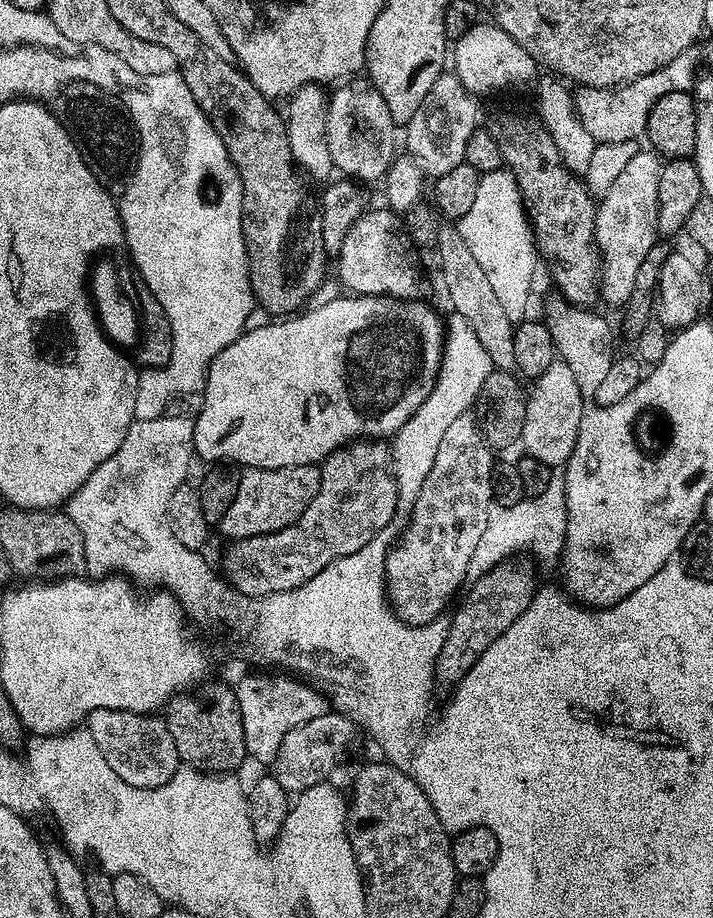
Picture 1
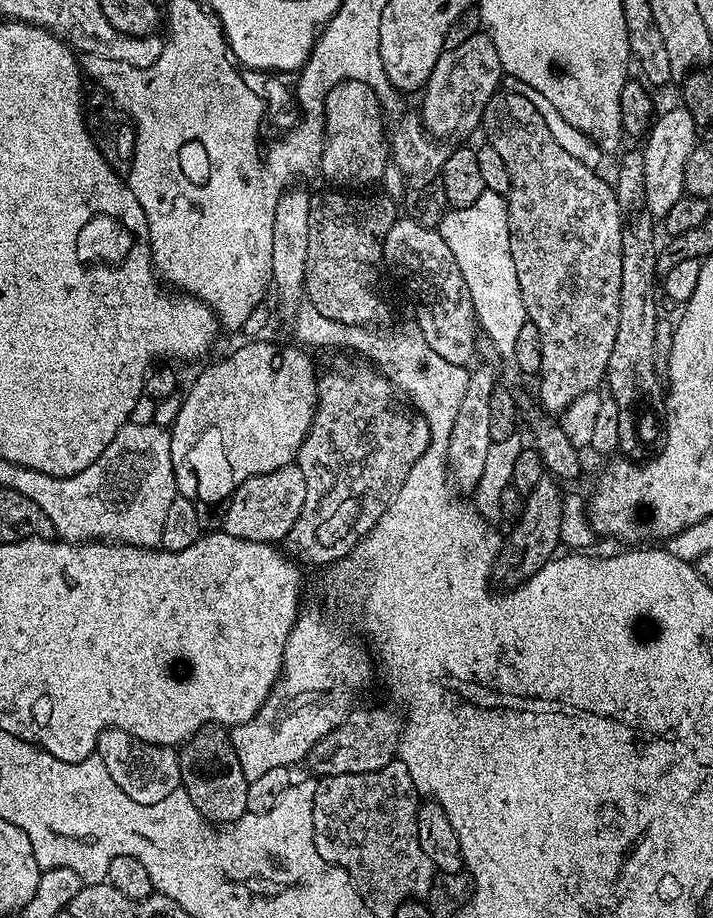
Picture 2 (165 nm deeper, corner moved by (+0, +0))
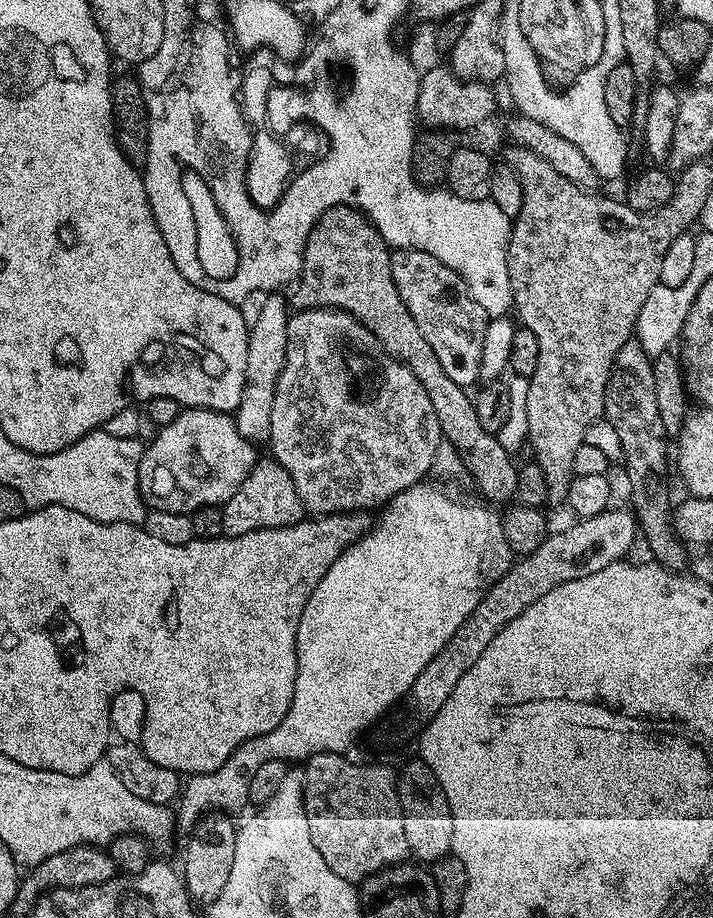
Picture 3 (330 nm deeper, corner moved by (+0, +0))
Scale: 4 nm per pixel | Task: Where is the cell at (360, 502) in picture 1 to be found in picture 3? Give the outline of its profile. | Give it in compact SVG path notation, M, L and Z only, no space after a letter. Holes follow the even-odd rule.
M300 308L293 311L288 318L288 345L286 346L286 362L282 366L282 374L278 378L278 386L274 390L274 406L270 410L270 434L267 443L272 444L271 459L281 464L292 475L294 486L298 490L298 498L302 502L305 513L313 517L333 516L335 512L368 512L372 508L379 509L387 505L402 490L421 483L424 476L436 464L436 451L440 449L442 437L438 426L438 414L434 414L434 405L430 402L430 394L414 378L412 371L396 360L383 348L350 314L340 312L336 308Z

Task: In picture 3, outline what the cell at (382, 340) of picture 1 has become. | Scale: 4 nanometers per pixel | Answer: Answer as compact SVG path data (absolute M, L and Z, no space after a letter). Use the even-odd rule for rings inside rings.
M184 408L145 447L138 468L140 496L149 509L187 514L200 508L222 506L242 486L256 464L256 448L253 441L242 438L229 413Z

